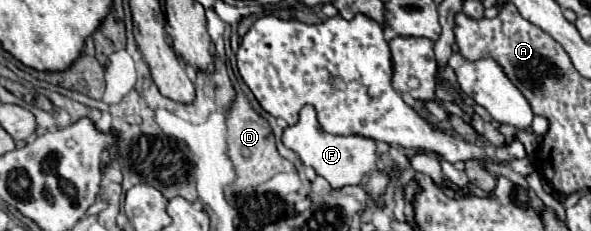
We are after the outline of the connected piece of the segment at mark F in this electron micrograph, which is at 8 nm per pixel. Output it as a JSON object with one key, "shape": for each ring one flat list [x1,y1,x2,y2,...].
{"shape":[[311,105,301,109,301,117,295,125,287,127,283,133,283,145,295,151,303,165,311,165,317,175,325,177,333,189,339,189,343,185,359,185,363,175,369,171,375,171,377,153,375,153,375,141,361,137,361,135,331,135,319,127,319,121,315,117,315,111]]}

